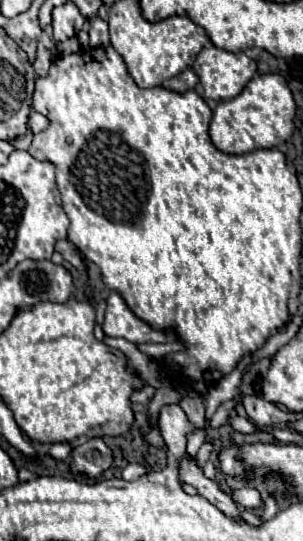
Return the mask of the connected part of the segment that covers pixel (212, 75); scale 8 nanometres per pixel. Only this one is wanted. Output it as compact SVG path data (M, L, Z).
M208 44L194 60L192 70L204 86L204 98L224 102L242 92L256 72L256 62L244 52L228 52Z

